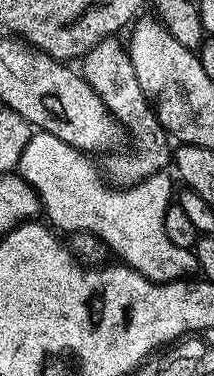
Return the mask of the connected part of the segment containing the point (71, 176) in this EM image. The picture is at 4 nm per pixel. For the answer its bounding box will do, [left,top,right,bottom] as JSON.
[16,130,198,283]

